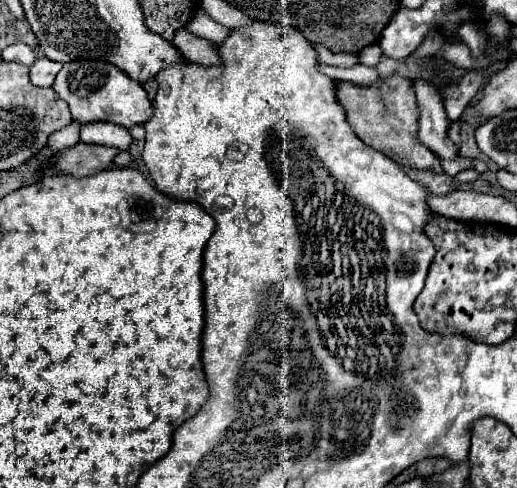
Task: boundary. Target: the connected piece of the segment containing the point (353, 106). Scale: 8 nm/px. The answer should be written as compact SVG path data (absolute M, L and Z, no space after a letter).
M387 76L379 78L369 86L359 86L349 80L337 82L337 100L345 108L347 122L353 128L353 132L371 148L377 152L389 156L401 166L409 168L431 168L433 172L443 172L439 166L439 158L425 148L417 138L417 102L415 102L415 90L411 86L409 78L403 76Z

